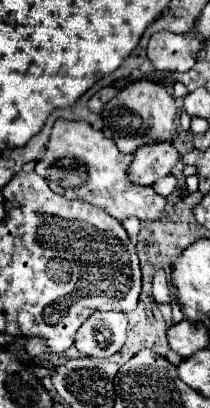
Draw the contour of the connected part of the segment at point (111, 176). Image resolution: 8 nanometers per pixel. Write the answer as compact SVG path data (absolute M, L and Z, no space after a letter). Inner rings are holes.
M57 119L51 131L47 153L41 161L37 161L35 173L41 175L55 193L67 199L91 203L99 209L103 207L103 211L107 211L119 223L129 217L137 217L139 221L161 219L165 215L167 199L161 197L151 185L141 187L127 177L131 161L133 155L119 153L115 143L101 131L95 131L87 121Z

